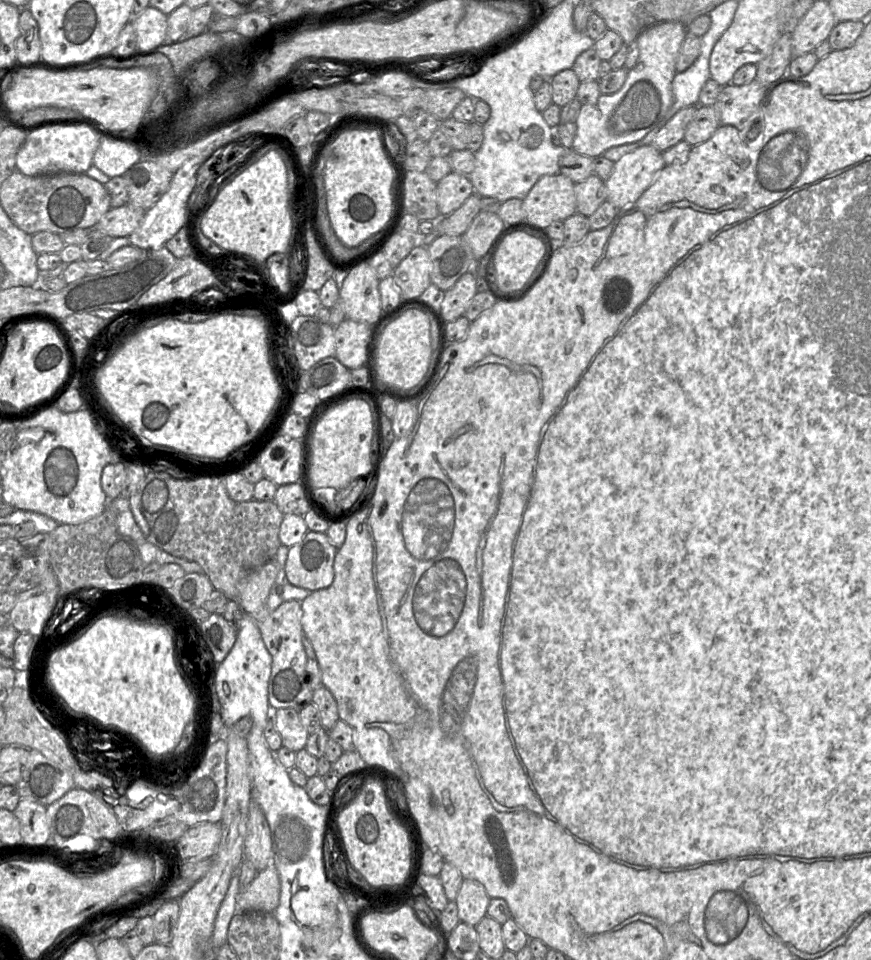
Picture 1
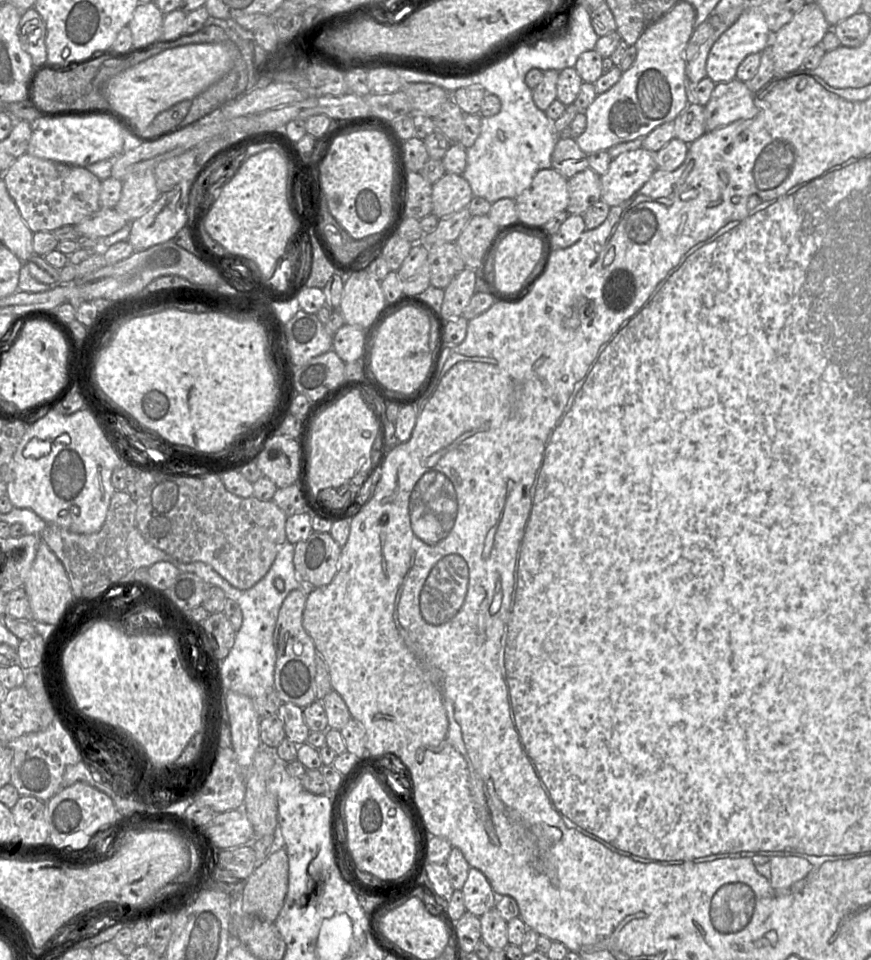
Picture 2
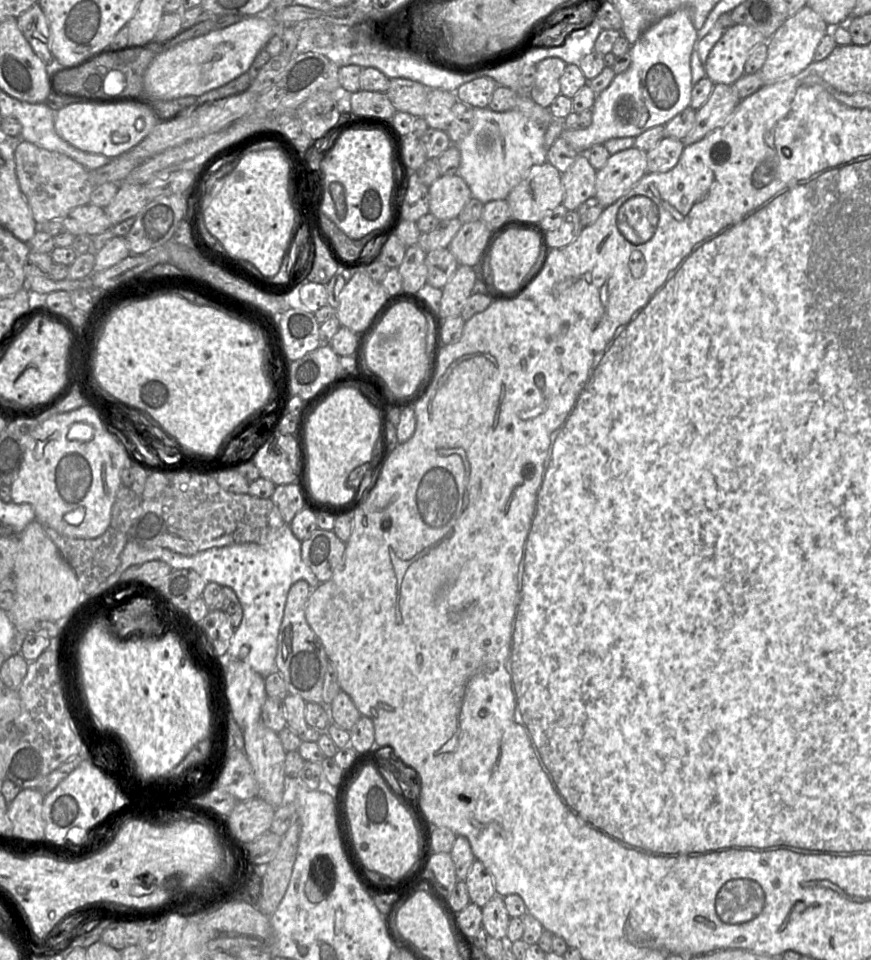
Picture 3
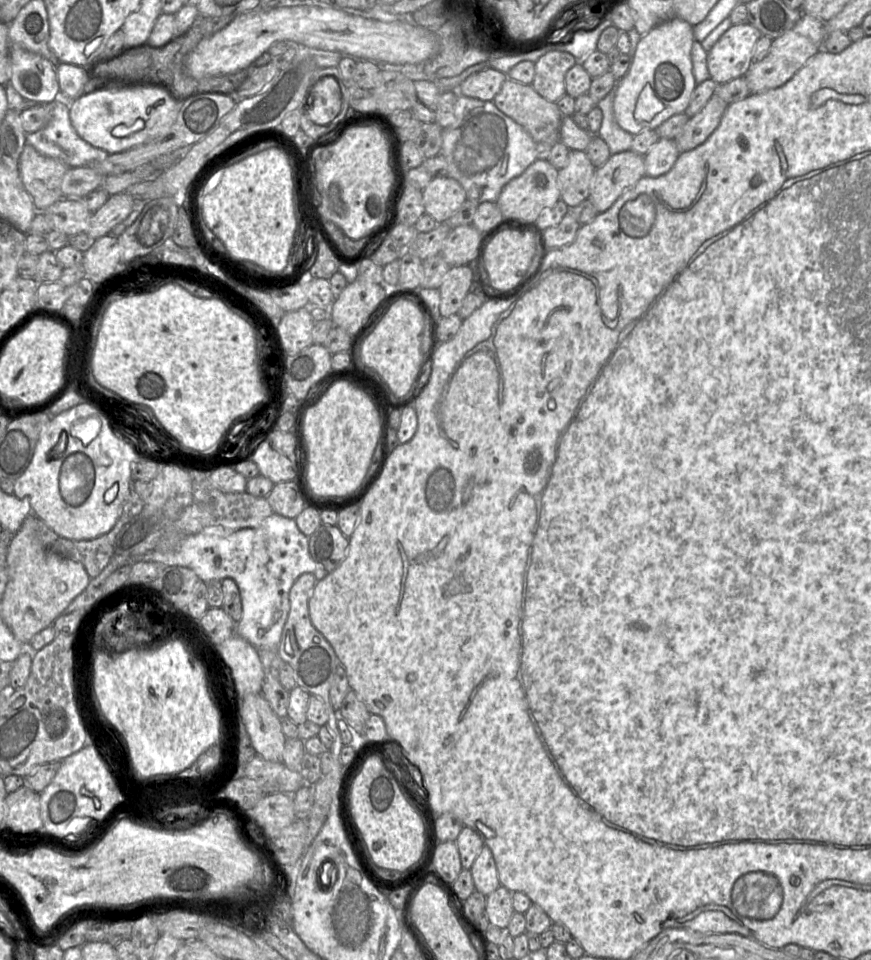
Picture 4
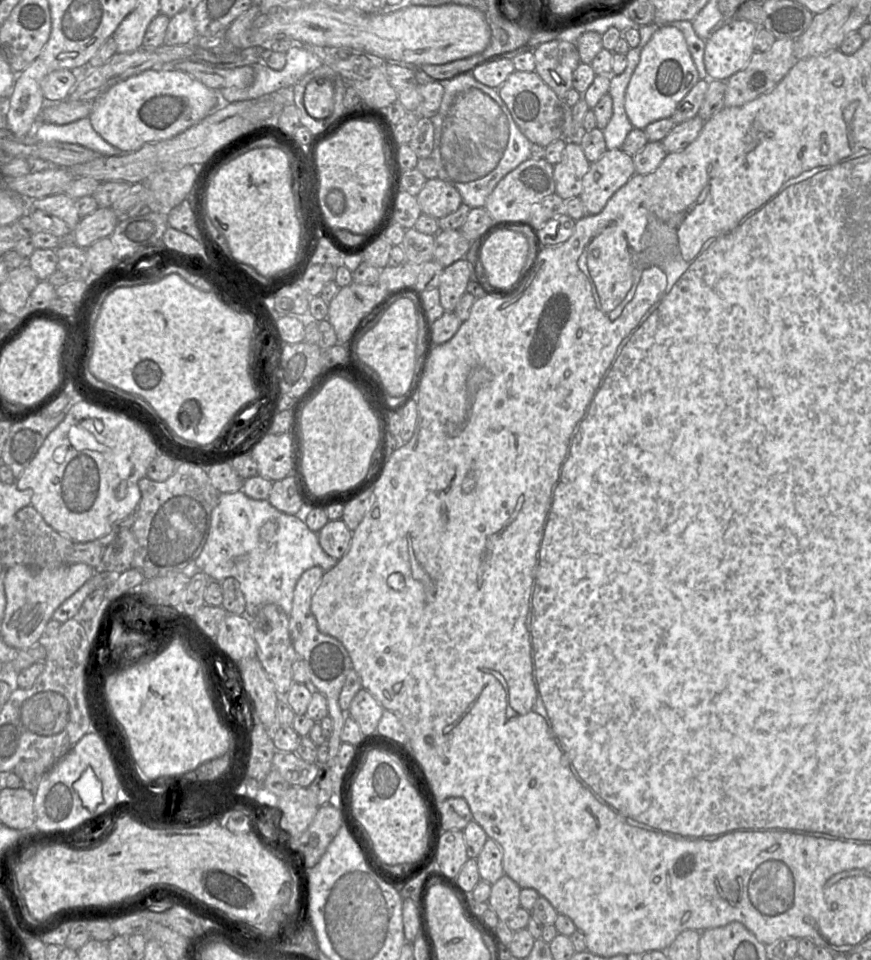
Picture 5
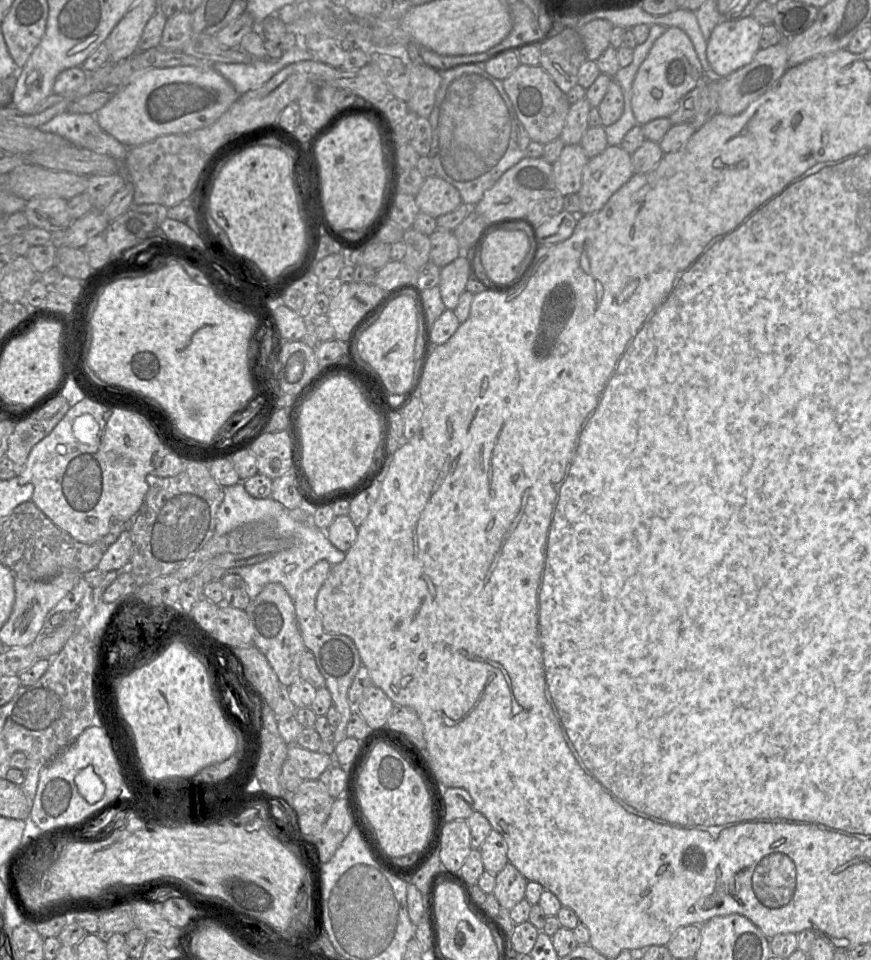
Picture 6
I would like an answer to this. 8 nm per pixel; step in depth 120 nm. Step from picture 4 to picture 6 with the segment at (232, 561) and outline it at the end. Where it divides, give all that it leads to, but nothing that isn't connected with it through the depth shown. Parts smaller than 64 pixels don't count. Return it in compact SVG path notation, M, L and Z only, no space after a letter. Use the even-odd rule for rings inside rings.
M243 482L223 487L224 498L216 513L214 536L222 536L233 529L247 523L261 523L272 532L292 540L292 546L280 551L270 558L257 564L236 567L228 571L237 574L245 581L246 591L250 599L254 599L269 583L281 584L294 601L304 572L321 560L336 565L345 559L345 553L338 550L328 539L326 532L316 528L310 521L298 521L281 503L272 497L258 499L248 494Z

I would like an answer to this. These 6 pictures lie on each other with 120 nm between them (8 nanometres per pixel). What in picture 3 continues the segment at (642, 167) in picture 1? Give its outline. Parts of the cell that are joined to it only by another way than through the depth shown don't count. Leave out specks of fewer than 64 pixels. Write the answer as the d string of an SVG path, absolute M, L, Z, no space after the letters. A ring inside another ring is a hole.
M636 147L609 156L604 167L596 172L595 197L604 206L610 206L624 196L647 174L647 152Z

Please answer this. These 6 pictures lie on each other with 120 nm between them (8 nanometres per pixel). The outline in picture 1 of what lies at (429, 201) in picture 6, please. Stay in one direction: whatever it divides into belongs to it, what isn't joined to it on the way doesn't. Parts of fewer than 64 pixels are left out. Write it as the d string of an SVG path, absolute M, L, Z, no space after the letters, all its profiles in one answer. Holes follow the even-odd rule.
M451 171L437 182L438 209L445 217L458 209L470 195L474 187L469 176Z

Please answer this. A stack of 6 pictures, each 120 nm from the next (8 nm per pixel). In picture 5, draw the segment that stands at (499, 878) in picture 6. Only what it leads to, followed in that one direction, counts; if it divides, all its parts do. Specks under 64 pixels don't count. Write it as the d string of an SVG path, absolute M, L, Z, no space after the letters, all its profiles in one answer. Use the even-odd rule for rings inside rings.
M503 875L494 885L488 900L500 921L507 921L520 908L520 886L509 876Z

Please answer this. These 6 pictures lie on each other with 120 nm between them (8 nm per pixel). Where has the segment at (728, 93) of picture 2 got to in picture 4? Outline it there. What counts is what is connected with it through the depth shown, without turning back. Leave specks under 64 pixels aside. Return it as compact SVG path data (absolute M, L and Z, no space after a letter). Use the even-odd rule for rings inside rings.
M714 94L697 114L691 116L682 132L674 139L679 153L703 144L719 126L727 106L726 102Z

